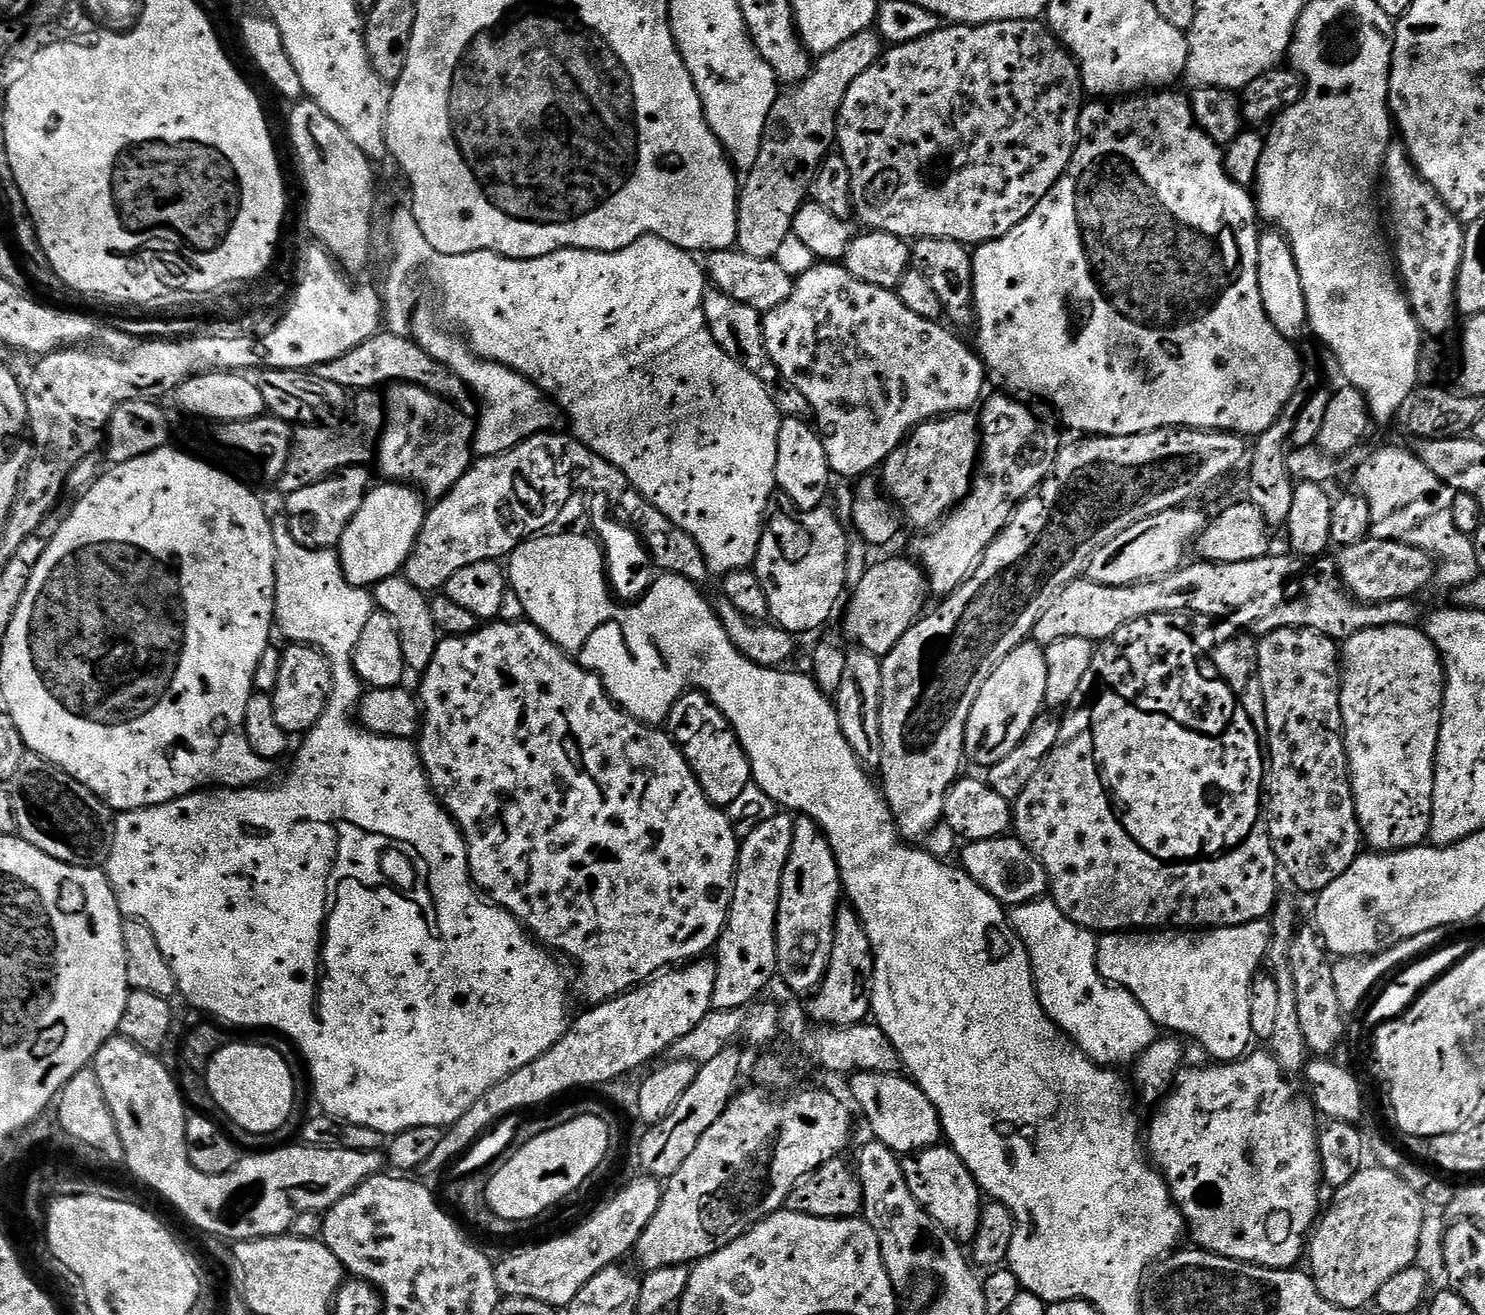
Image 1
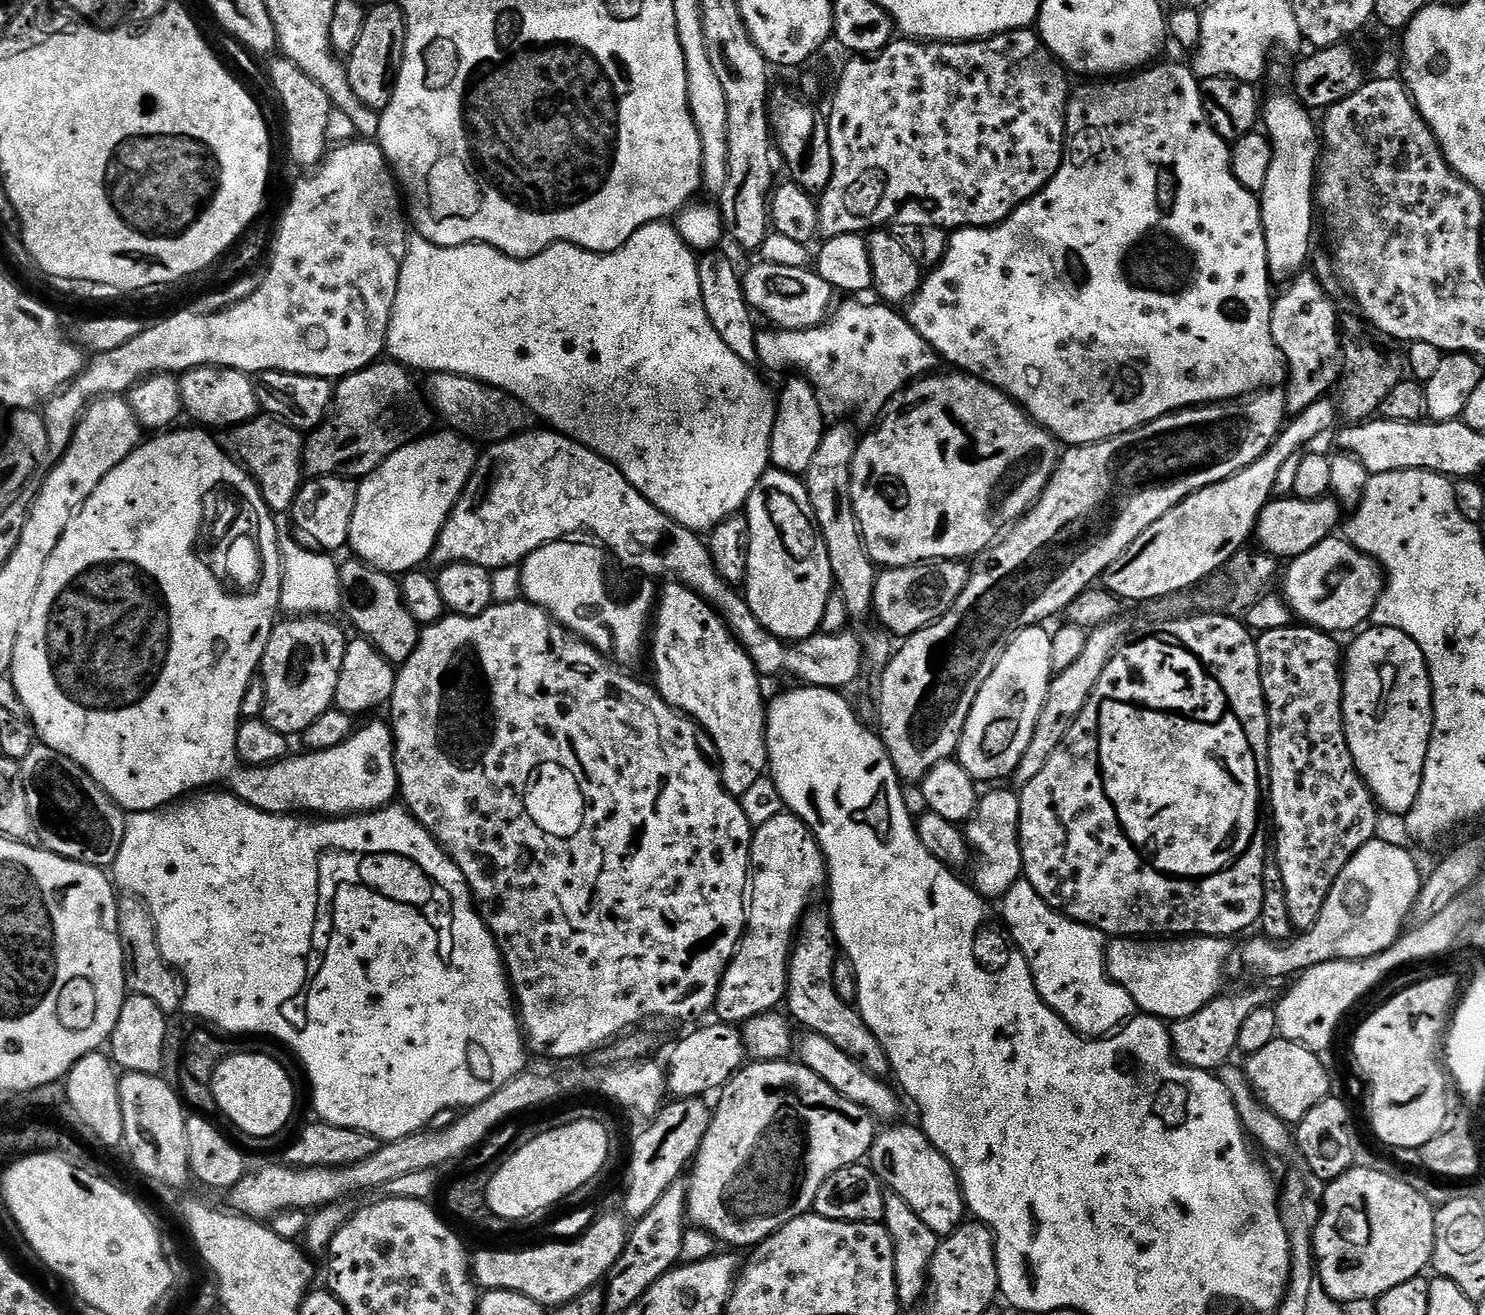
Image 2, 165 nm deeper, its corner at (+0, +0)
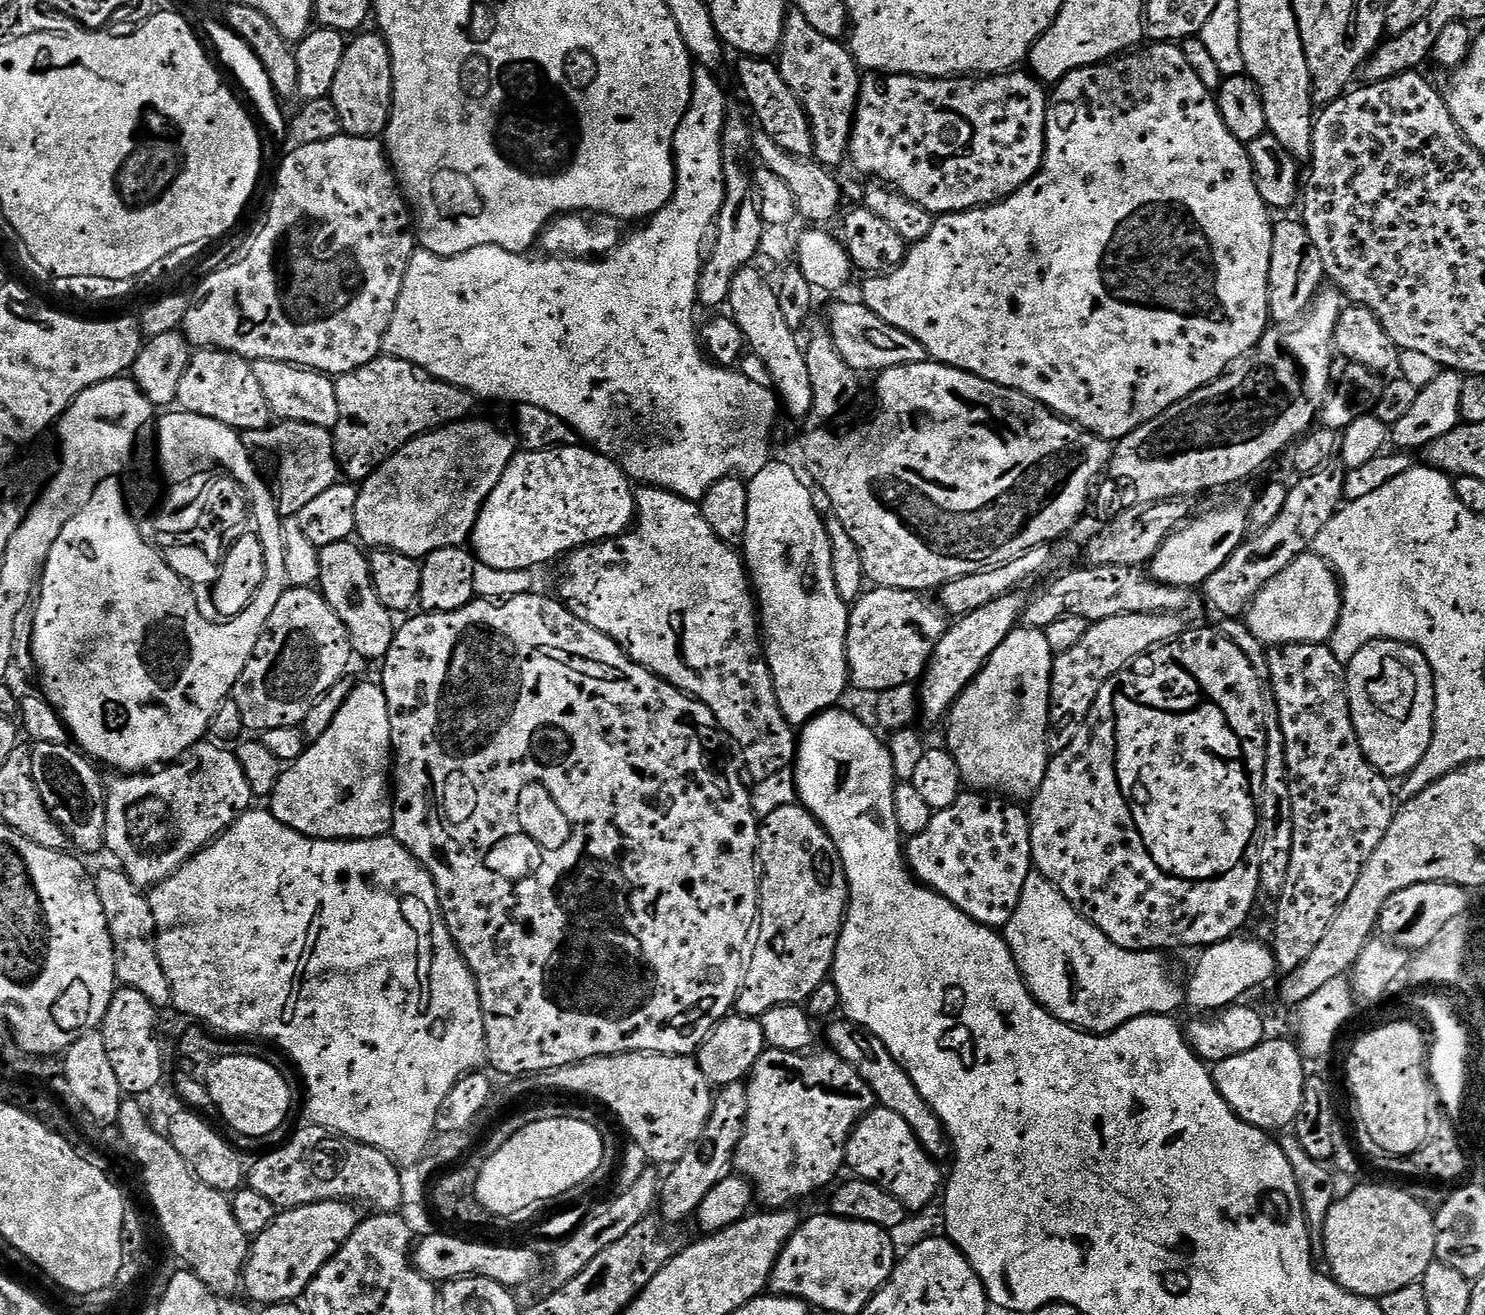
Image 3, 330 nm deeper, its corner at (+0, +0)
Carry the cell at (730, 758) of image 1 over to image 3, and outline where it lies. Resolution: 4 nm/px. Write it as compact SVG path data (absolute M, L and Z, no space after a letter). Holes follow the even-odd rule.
M644 486L636 492L636 510L636 518L629 531L623 532L613 540L602 540L599 544L585 544L584 547L575 548L570 553L566 560L568 565L564 568L564 577L560 580L560 593L558 593L560 603L570 610L570 614L574 614L574 618L594 626L594 630L609 636L634 663L641 664L655 676L662 677L667 684L673 684L679 692L687 692L696 700L701 700L712 711L714 718L720 723L720 729L728 735L729 741L742 753L743 771L747 775L749 772L753 781L770 778L770 774L778 774L778 770L789 767L795 761L798 736L793 725L789 724L780 709L768 657L762 643L762 628L758 623L758 604L754 599L754 589L741 553L733 545L722 542L722 538L718 538L718 534L710 530L706 518L700 512L700 505L695 500L687 500L678 494L667 492L664 488Z

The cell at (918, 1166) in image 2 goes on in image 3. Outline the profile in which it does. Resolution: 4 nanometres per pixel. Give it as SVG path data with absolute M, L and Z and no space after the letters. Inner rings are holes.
M877 1106L867 1112L848 1136L844 1159L847 1167L852 1167L859 1179L869 1180L879 1188L885 1188L913 1213L922 1211L935 1196L937 1199L941 1195L941 1165L920 1145L914 1130L910 1130L910 1126L906 1126L906 1121L899 1114L894 1114L894 1110Z

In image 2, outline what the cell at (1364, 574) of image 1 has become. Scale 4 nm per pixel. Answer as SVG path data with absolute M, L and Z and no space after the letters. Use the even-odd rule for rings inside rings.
M1329 538L1318 542L1314 550L1306 550L1306 554L1297 556L1287 565L1288 573L1283 573L1284 592L1282 599L1288 605L1289 612L1297 621L1303 622L1309 628L1319 628L1322 632L1337 634L1336 632L1352 632L1363 629L1371 621L1372 611L1380 595L1384 592L1386 573L1372 557L1359 552L1347 539Z

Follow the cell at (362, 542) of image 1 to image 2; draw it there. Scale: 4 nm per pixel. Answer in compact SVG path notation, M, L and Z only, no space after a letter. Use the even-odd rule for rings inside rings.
M443 431L413 439L359 481L348 544L359 559L380 572L410 572L431 557L452 507L476 468L477 445L458 432Z

